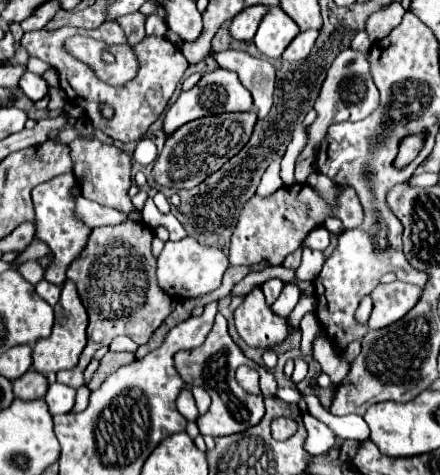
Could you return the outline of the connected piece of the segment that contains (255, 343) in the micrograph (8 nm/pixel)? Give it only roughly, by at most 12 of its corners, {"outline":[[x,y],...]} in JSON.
{"outline":[[260,286],[234,310],[240,338],[274,348],[290,334]]}

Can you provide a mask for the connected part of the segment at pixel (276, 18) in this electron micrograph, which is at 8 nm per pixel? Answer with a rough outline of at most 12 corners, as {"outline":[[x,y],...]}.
{"outline":[[280,6],[254,36],[264,56],[280,58],[300,30]]}

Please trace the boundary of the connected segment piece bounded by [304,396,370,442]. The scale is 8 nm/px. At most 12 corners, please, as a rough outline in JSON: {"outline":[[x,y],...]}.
{"outline":[[306,396],[308,412],[330,424],[344,440],[370,440],[370,428],[356,414],[334,416]]}

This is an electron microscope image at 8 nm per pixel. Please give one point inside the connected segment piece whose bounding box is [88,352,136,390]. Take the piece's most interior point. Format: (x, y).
(112, 361)

